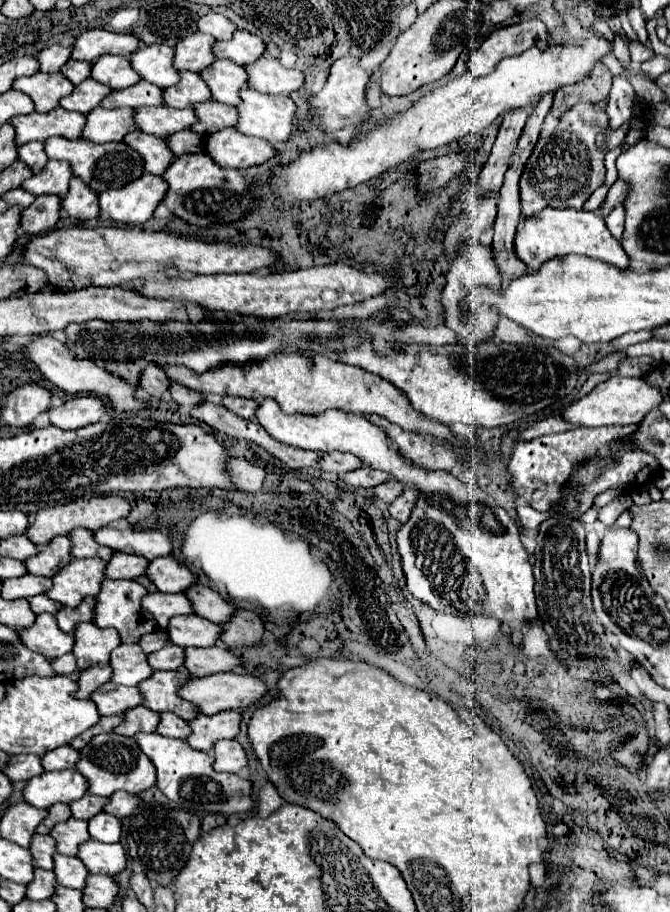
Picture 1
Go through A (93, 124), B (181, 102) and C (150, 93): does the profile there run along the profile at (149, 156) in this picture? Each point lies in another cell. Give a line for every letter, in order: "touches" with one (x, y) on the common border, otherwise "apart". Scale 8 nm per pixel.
A: touches (127, 133)
B: apart
C: apart

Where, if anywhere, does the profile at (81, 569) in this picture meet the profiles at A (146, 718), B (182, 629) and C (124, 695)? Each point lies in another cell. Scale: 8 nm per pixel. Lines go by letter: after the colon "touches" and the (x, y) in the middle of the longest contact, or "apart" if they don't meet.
A: apart
B: apart
C: apart

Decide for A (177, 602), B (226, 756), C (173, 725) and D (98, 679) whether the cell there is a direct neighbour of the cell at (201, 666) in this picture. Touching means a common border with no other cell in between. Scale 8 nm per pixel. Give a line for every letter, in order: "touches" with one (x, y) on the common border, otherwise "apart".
A: apart
B: apart
C: apart
D: apart

